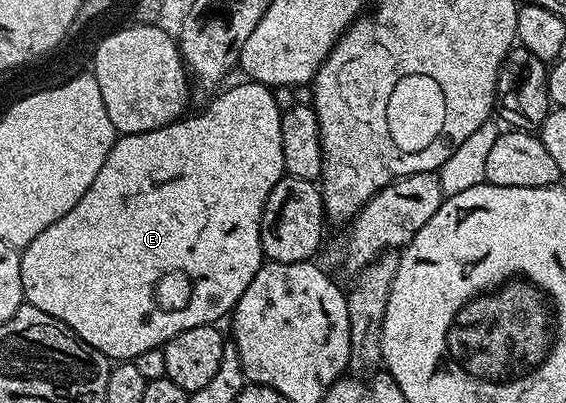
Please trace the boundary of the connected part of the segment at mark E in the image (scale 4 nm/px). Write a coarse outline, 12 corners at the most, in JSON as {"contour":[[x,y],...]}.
{"contour":[[226,86],[118,137],[20,252],[111,361],[220,324],[261,268],[282,104]]}

